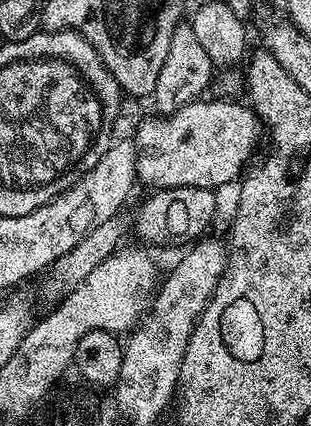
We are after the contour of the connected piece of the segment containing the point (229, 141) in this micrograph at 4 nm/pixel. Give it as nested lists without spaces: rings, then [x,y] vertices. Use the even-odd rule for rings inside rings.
[[[201,97],[171,115],[144,119],[136,127],[136,178],[148,189],[210,187],[235,184],[253,162],[261,128],[256,112],[231,98]],[[260,130],[260,131],[259,131]],[[256,151],[256,152],[255,152]],[[252,154],[254,154],[252,156]]]

